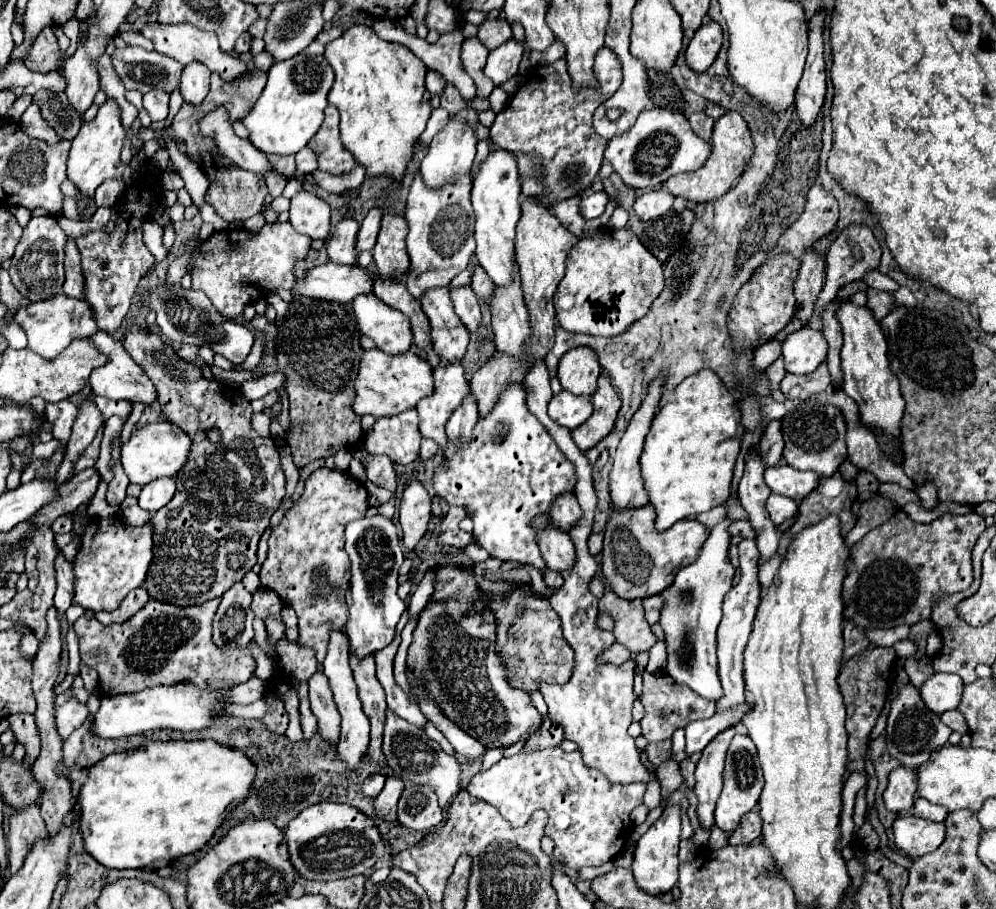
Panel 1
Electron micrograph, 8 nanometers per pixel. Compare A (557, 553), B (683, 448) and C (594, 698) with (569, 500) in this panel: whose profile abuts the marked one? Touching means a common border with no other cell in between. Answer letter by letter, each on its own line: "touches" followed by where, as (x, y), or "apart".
A: touches (558, 529)
B: apart
C: touches (580, 509)

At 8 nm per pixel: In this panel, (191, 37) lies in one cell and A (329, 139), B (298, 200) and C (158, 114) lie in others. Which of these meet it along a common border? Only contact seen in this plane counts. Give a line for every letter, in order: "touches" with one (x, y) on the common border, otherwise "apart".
A: apart
B: apart
C: apart

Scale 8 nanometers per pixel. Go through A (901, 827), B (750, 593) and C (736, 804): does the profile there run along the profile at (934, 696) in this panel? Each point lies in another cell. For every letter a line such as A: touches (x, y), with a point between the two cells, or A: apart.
A: apart
B: apart
C: apart

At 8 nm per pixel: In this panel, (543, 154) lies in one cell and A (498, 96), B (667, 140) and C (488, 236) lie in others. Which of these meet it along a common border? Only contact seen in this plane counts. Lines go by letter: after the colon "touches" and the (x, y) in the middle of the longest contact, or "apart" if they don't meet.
A: touches (505, 106)
B: touches (604, 150)
C: touches (521, 186)

